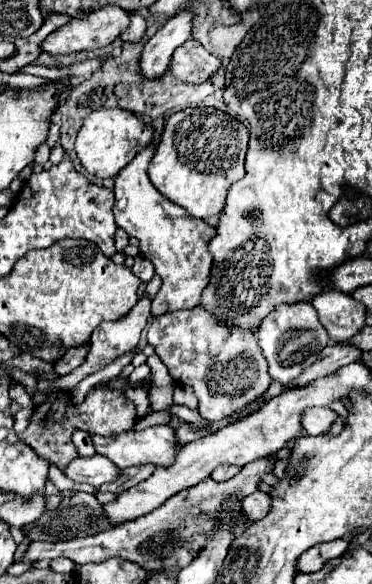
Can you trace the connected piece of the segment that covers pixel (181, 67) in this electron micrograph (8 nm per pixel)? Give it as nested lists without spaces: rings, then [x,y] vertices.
[[[190,38],[180,48],[174,50],[168,72],[186,84],[202,84],[212,80],[220,70],[220,60],[210,54],[198,40]]]

